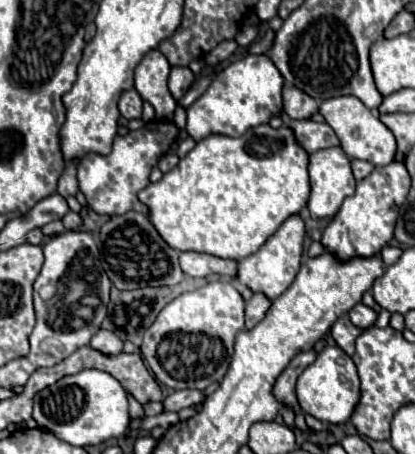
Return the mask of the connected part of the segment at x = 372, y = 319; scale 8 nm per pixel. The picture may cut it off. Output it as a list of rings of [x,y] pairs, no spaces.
[[[356,304],[356,306],[348,312],[348,316],[350,316],[352,324],[358,326],[358,328],[362,328],[362,330],[372,328],[372,326],[376,324],[376,318],[378,318],[378,314],[376,314],[372,308],[364,306],[364,304]]]

